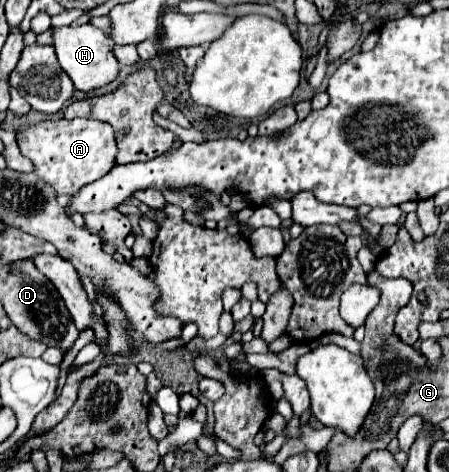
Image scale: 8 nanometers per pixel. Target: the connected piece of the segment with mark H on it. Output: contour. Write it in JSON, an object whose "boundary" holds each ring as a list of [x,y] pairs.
{"boundary":[[[83,24],[83,26],[63,26],[63,28],[53,28],[55,34],[55,52],[59,58],[61,68],[69,74],[69,78],[73,80],[75,88],[81,92],[89,92],[89,90],[97,90],[103,88],[107,84],[111,84],[119,70],[121,64],[113,54],[113,44],[111,40],[105,36],[103,30],[91,26],[91,24]]]}

